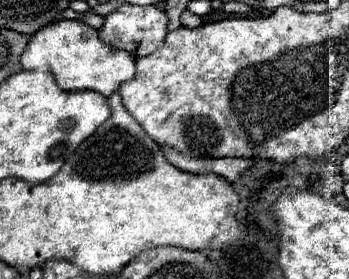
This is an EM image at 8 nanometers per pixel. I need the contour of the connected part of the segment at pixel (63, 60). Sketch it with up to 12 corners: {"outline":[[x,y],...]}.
{"outline":[[80,20],[38,30],[24,70],[110,96],[134,56]]}

